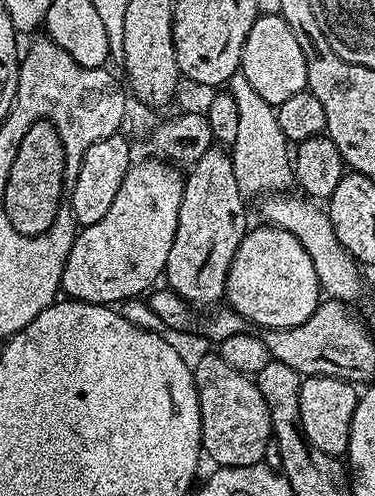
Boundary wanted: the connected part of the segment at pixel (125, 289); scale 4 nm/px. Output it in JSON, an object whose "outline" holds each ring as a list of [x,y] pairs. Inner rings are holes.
{"outline":[[[153,157],[131,164],[104,217],[95,225],[83,227],[75,234],[72,249],[65,261],[64,273],[61,274],[61,290],[67,298],[102,306],[118,305],[126,300],[139,298],[154,285],[152,283],[157,278],[161,278],[166,270],[169,250],[172,249],[180,217],[184,175],[178,171],[181,170],[177,166]]]}

